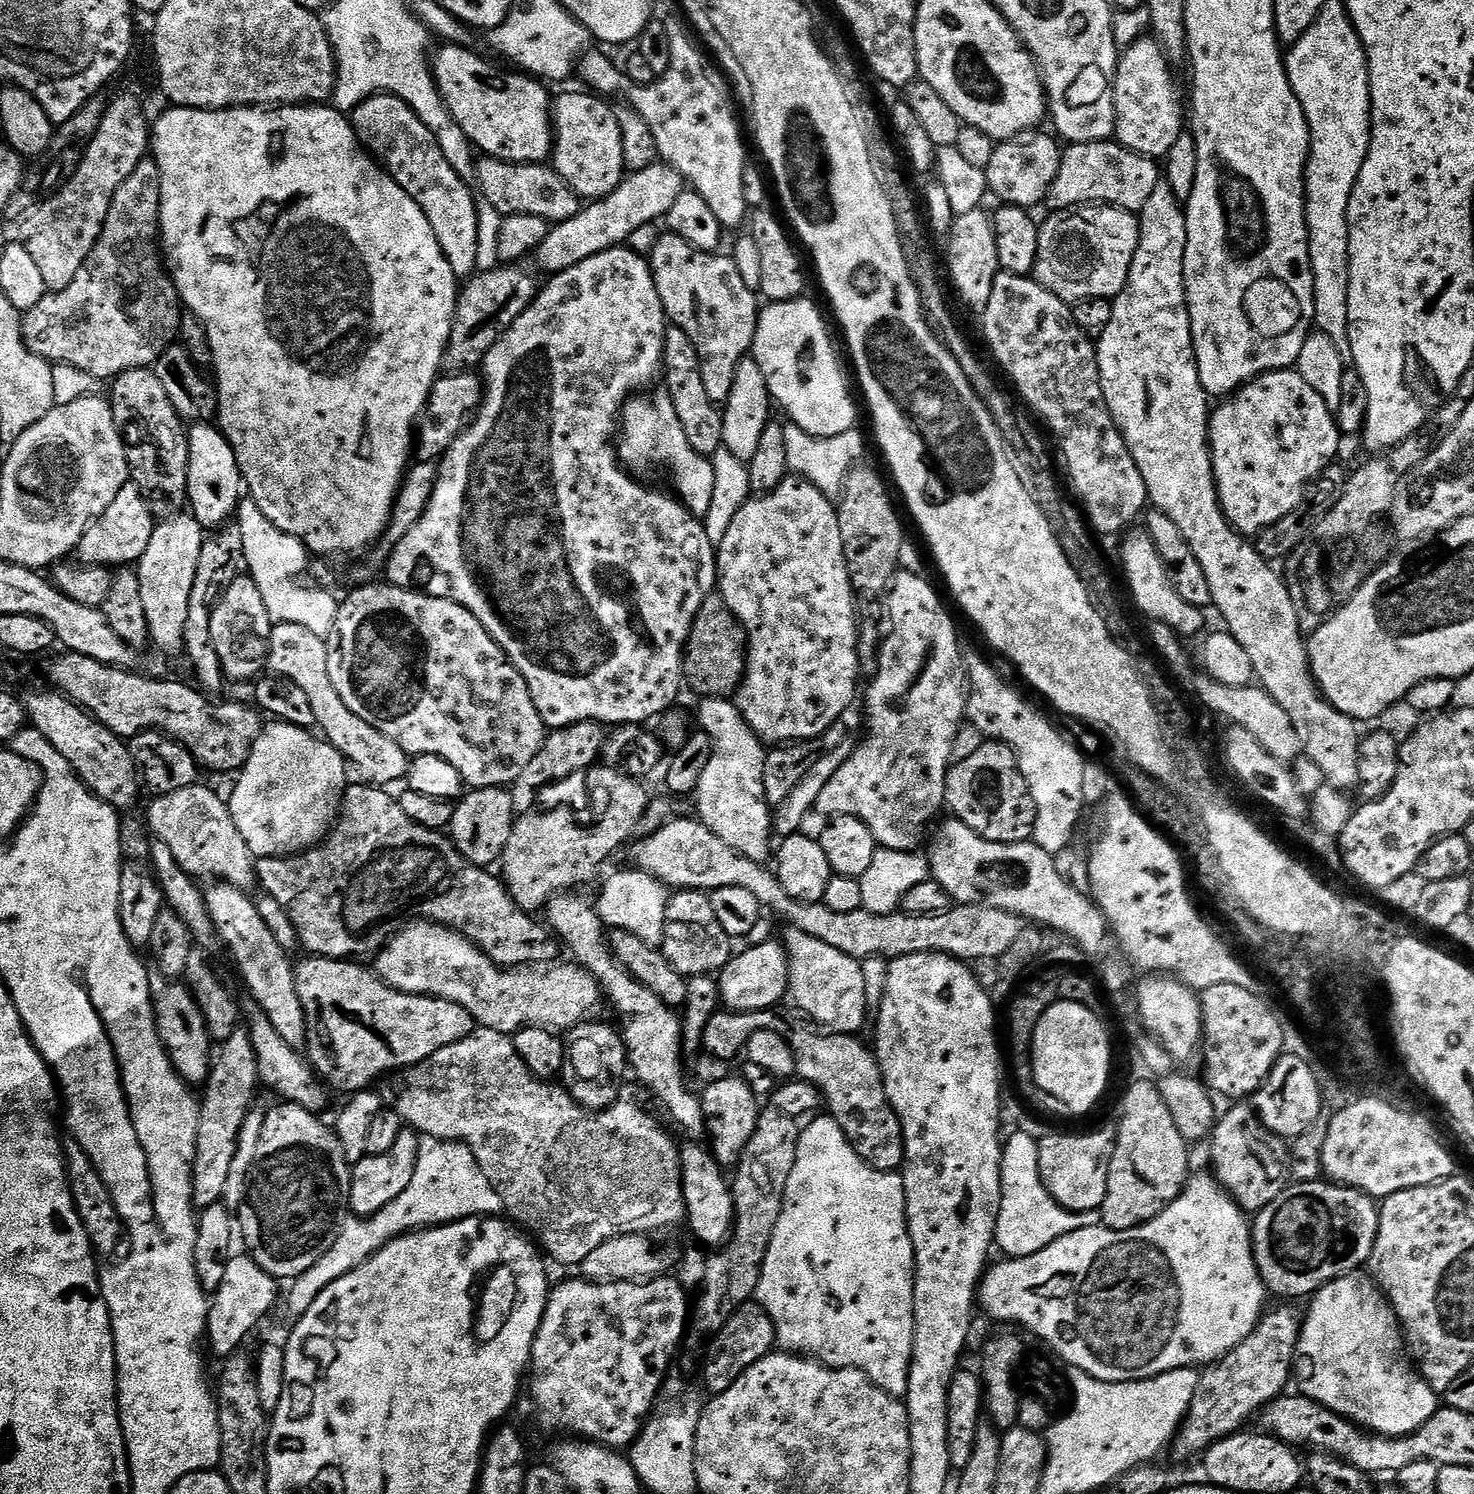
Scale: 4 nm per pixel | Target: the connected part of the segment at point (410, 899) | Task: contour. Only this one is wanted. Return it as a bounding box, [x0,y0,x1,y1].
[255,782,557,968]

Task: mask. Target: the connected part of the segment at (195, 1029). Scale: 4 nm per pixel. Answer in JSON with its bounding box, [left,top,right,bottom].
[148,966,214,1086]

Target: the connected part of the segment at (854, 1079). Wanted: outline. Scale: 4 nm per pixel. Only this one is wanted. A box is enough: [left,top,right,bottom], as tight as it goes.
[790,1031,904,1172]

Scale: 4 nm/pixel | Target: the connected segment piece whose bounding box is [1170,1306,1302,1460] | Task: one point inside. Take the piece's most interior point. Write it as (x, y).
(1241, 1384)

